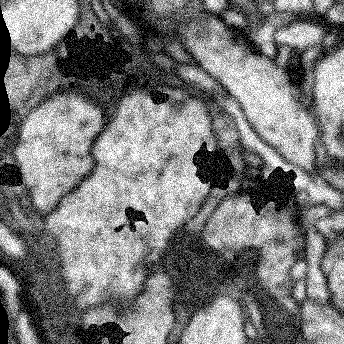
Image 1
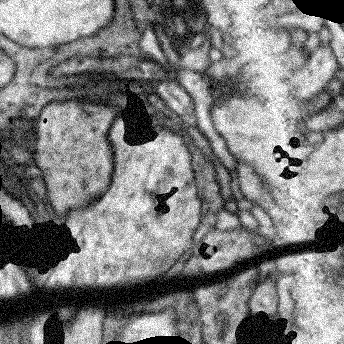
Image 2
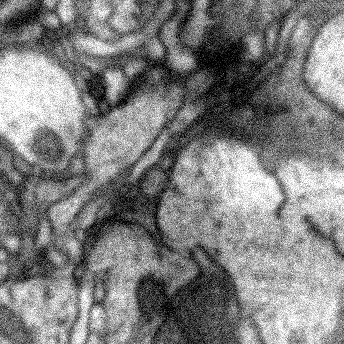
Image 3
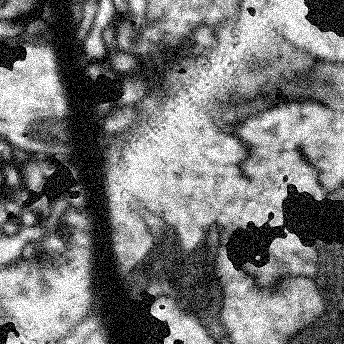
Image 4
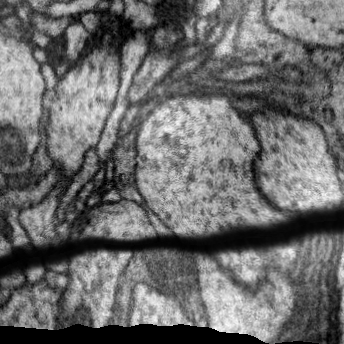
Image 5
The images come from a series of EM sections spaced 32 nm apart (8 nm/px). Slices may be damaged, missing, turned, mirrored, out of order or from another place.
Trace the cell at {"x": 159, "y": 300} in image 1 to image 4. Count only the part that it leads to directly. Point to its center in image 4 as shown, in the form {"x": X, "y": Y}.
{"x": 273, "y": 317}

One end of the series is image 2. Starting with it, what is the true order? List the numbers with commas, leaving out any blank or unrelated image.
2, 5, 3, 4, 1

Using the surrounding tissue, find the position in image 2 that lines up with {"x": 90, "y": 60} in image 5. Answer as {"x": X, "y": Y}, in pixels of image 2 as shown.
{"x": 249, "y": 103}

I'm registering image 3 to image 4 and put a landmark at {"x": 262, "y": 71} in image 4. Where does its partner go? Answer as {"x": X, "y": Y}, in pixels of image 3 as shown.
{"x": 287, "y": 116}

